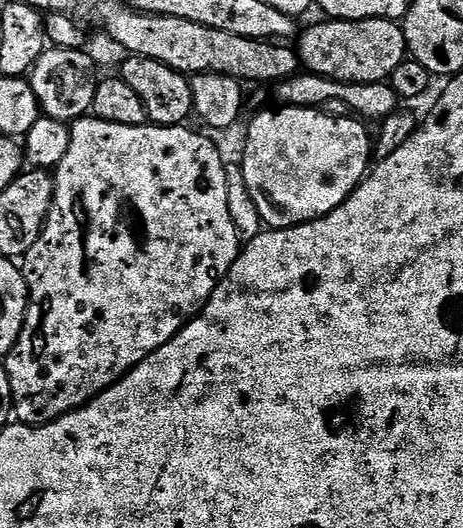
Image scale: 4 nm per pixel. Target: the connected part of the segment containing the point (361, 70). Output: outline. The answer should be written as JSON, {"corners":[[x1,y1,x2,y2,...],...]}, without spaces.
{"corners":[[329,19,324,22,306,31,304,28,296,40,299,63,306,72,340,83,384,83,407,58,404,30,392,19]]}

